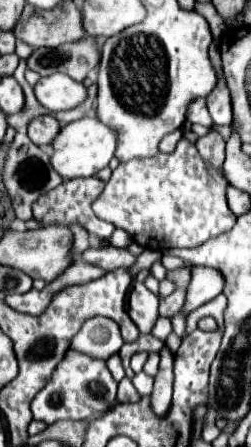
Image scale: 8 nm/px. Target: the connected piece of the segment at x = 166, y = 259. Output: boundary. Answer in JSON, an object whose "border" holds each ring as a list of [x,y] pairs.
{"border":[[[163,253],[163,257],[161,257],[161,263],[167,267],[167,269],[179,269],[179,267],[193,267],[189,261],[185,261],[185,259],[179,259],[179,257],[173,257],[173,255],[167,255],[167,253]]]}

